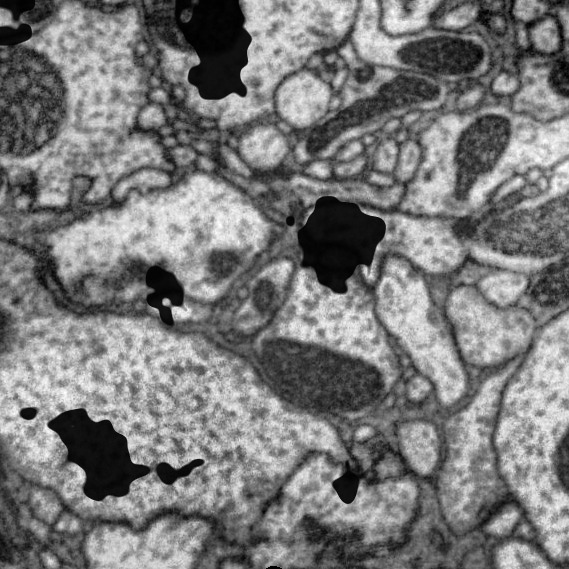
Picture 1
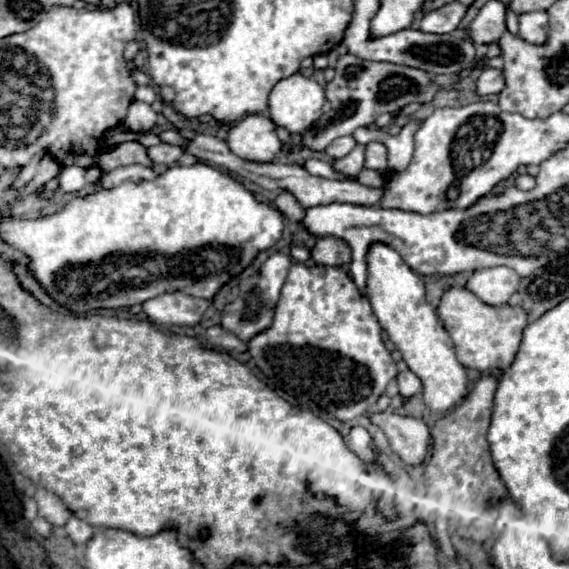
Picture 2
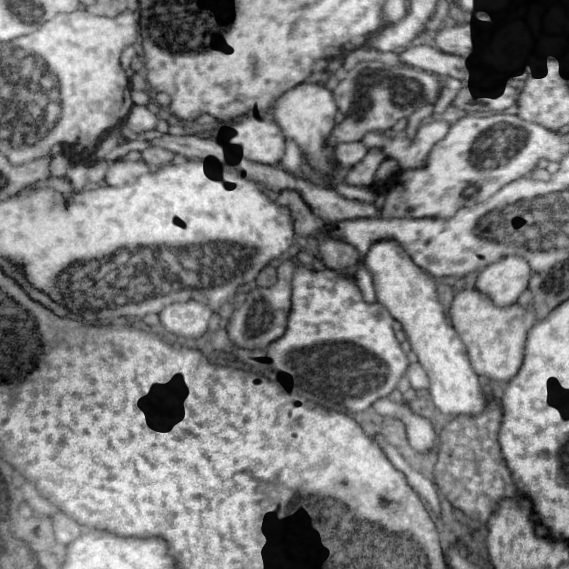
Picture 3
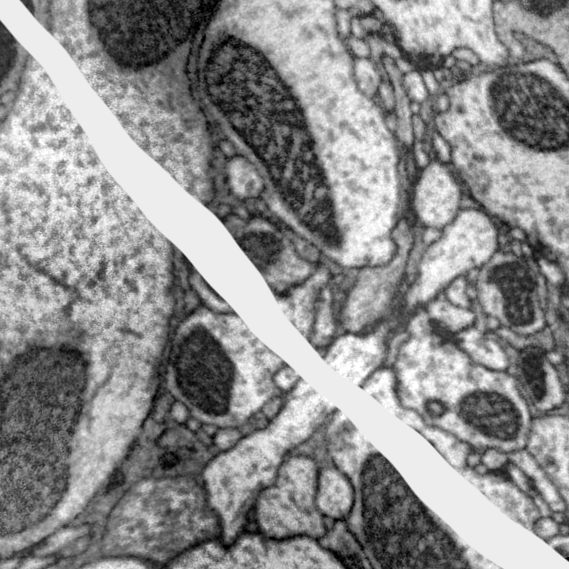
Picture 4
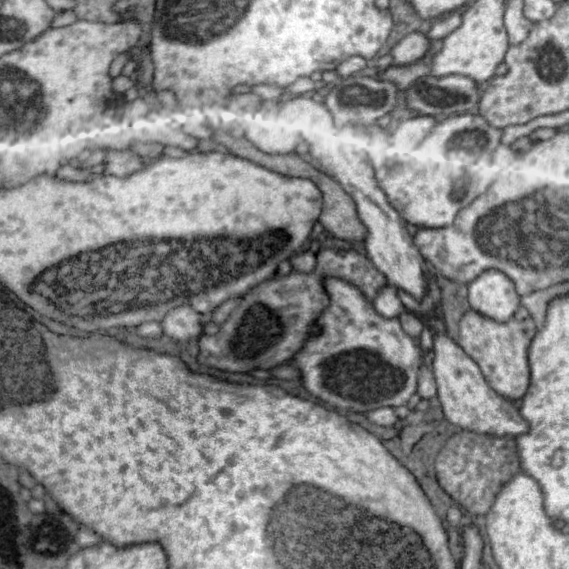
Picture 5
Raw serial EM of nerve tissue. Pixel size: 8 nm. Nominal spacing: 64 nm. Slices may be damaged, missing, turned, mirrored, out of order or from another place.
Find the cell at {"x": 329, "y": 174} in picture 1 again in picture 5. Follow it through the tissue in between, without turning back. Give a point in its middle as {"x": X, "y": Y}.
{"x": 430, "y": 182}

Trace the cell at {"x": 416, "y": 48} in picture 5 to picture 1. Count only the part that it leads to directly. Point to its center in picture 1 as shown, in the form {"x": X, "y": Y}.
{"x": 462, "y": 17}

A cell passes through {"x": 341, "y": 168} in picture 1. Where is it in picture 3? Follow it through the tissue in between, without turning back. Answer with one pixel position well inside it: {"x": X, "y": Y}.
{"x": 362, "y": 175}

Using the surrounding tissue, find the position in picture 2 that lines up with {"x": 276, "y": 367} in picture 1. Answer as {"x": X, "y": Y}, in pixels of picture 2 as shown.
{"x": 269, "y": 365}

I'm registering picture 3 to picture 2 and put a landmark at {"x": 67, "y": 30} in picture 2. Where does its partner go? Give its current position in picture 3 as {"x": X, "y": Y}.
{"x": 74, "y": 30}

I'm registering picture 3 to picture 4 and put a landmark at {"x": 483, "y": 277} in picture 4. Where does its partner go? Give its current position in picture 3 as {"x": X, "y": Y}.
{"x": 352, "y": 117}

